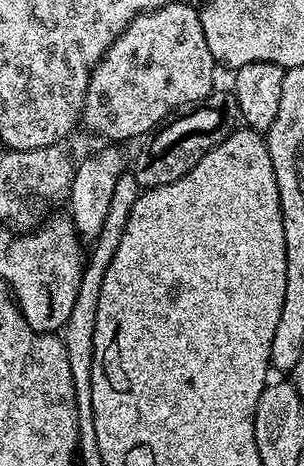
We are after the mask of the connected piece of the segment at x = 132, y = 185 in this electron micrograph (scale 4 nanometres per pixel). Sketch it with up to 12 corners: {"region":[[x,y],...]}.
{"region":[[126,171],[90,245],[62,330],[74,399],[92,400],[94,319],[106,267],[141,192]]}

